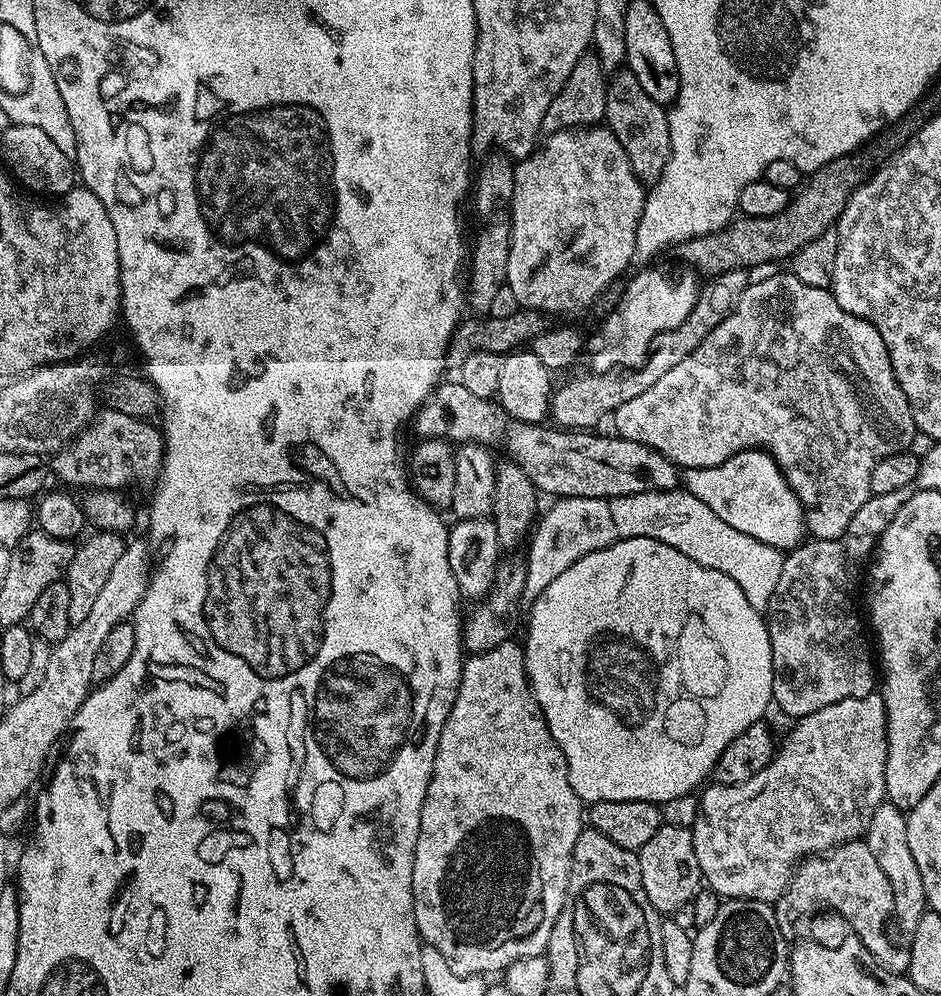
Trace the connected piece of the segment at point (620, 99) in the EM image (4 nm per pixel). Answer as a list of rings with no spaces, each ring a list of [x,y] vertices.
[[[620,70],[608,80],[604,120],[618,142],[622,142],[622,150],[626,150],[626,158],[636,177],[645,185],[655,184],[670,158],[670,126],[665,105],[654,102],[632,72]]]

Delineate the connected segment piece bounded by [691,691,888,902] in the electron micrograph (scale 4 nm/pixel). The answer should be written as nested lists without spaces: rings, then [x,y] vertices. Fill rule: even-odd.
[[[879,691],[866,694],[866,698],[842,698],[842,702],[822,706],[822,710],[801,716],[793,724],[796,725],[777,747],[766,770],[754,774],[750,782],[738,786],[712,784],[699,793],[700,809],[691,829],[694,854],[698,854],[703,883],[721,898],[779,900],[783,892],[789,891],[794,872],[752,872],[752,868],[744,868],[744,864],[752,864],[752,860],[744,860],[744,856],[752,856],[748,848],[772,848],[772,844],[780,844],[780,840],[836,840],[848,844],[861,839],[858,833],[852,832],[856,820],[860,820],[860,829],[865,831],[870,826],[870,818],[874,818],[874,810],[885,803],[888,727],[884,697]],[[876,784],[880,784],[883,792],[876,792]]]

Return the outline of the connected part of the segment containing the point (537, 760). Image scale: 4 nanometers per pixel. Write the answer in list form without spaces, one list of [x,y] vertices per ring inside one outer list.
[[[509,642],[502,646],[494,646],[494,650],[469,655],[463,661],[460,670],[460,685],[456,691],[454,706],[442,726],[434,770],[428,783],[426,798],[422,802],[422,818],[418,830],[418,846],[414,850],[412,875],[414,918],[421,941],[434,946],[434,950],[438,950],[442,958],[446,958],[446,966],[450,966],[450,970],[454,970],[454,974],[459,976],[484,976],[489,974],[488,972],[500,974],[510,966],[510,962],[518,962],[518,958],[545,955],[550,934],[554,930],[557,918],[560,917],[561,910],[564,909],[572,869],[574,842],[578,842],[585,828],[585,805],[578,798],[578,794],[574,794],[574,786],[570,786],[566,758],[558,742],[554,742],[542,710],[532,696],[532,685],[528,682],[524,665],[523,647],[519,643]]]

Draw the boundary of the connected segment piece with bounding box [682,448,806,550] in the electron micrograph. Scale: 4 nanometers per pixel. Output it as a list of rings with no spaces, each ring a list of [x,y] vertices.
[[[748,448],[718,466],[689,468],[683,473],[682,488],[694,494],[698,502],[706,502],[726,526],[734,526],[734,530],[742,530],[758,542],[791,550],[805,539],[804,507],[769,452]]]

